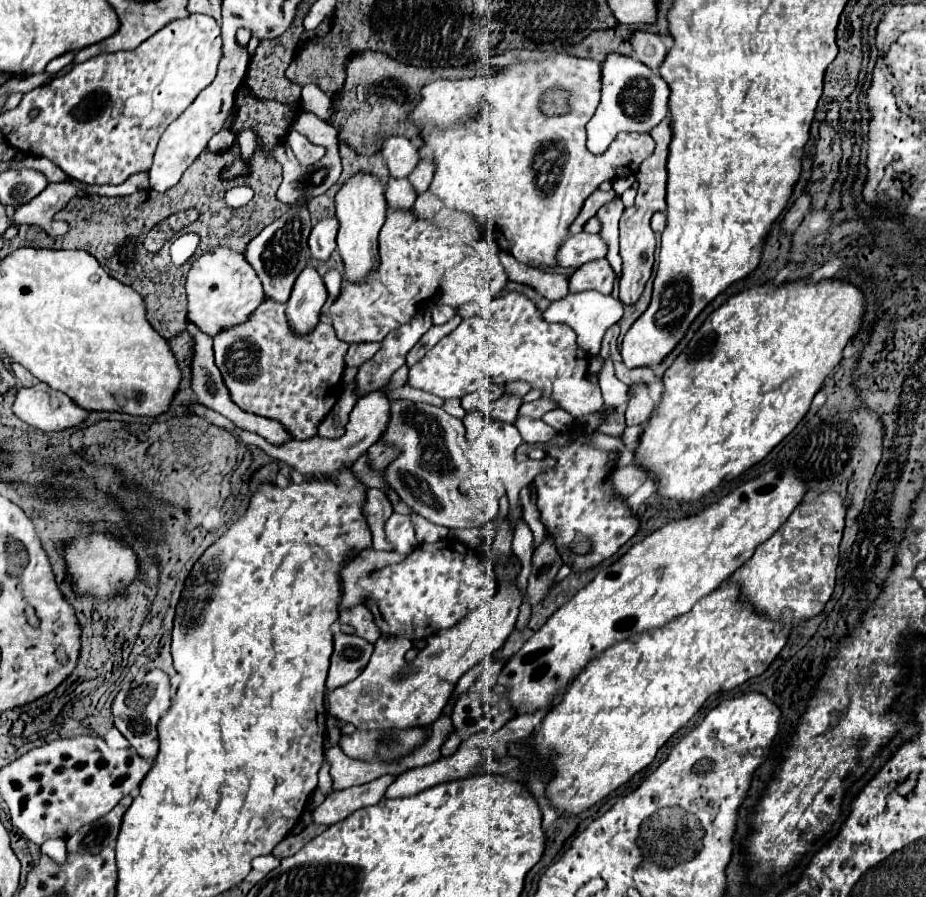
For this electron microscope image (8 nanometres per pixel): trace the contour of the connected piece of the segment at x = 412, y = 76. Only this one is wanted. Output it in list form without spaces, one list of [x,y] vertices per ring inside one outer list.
[[[364,51],[354,55],[346,63],[346,83],[338,95],[338,109],[332,117],[332,125],[340,129],[340,141],[346,141],[360,155],[378,153],[384,139],[392,135],[406,135],[418,139],[418,127],[408,119],[418,105],[420,89],[434,79],[464,79],[474,77],[472,67],[436,69],[436,67],[412,67],[390,59],[376,51]]]

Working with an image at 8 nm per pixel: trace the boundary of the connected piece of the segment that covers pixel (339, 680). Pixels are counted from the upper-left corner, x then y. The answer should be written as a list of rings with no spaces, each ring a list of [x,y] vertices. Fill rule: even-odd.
[[[336,633],[326,687],[332,691],[356,679],[362,673],[362,667],[366,667],[366,663],[370,661],[370,655],[372,655],[372,643],[368,643],[366,639],[358,635]]]

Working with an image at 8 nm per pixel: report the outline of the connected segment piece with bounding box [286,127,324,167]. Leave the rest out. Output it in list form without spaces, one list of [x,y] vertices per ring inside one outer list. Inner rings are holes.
[[[290,127],[288,135],[286,135],[286,141],[290,143],[296,159],[302,163],[302,165],[312,165],[316,163],[322,155],[324,155],[324,147],[318,147],[318,145],[312,145],[304,135],[300,135],[294,127]]]

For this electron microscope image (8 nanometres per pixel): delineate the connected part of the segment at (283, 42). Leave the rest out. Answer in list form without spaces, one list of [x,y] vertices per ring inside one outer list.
[[[294,17],[294,23],[290,25],[290,31],[286,31],[286,35],[280,35],[278,39],[260,41],[256,55],[248,67],[248,75],[246,75],[246,85],[256,99],[274,99],[274,101],[280,101],[284,105],[294,105],[300,99],[302,87],[284,79],[284,71],[294,55],[298,39],[300,39],[300,29],[302,29],[302,23],[300,23],[300,19],[296,21],[296,17]]]

